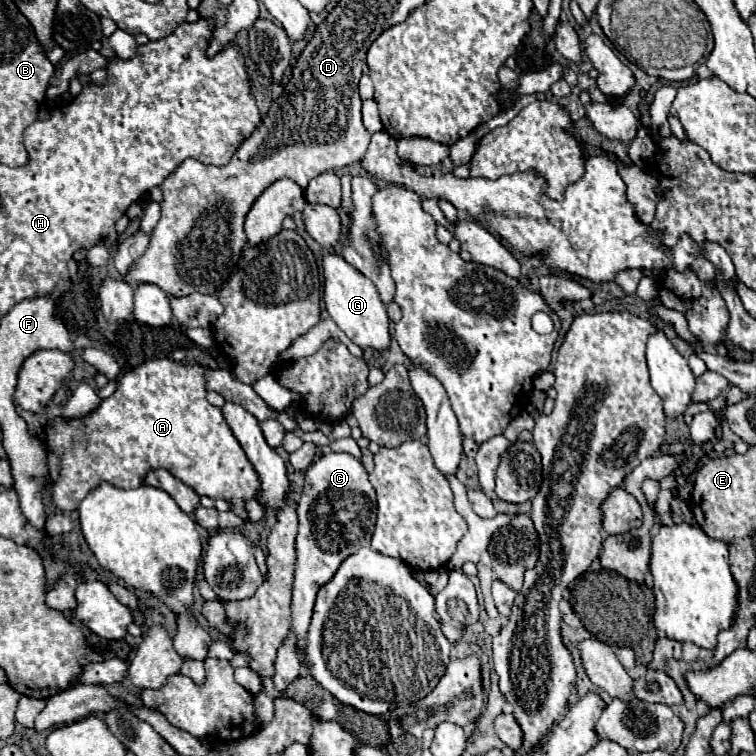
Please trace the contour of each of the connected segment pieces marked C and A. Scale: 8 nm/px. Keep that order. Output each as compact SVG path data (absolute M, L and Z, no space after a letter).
M336 452L324 454L318 460L314 460L308 466L304 476L304 490L296 504L296 514L298 514L298 536L296 536L298 562L296 562L296 578L292 586L292 628L290 630L296 634L296 648L298 648L298 654L302 654L306 648L306 632L312 618L312 608L314 608L318 588L326 584L330 576L334 576L338 566L350 554L356 554L362 546L370 546L370 538L376 524L376 492L368 482L368 474L362 462L352 458L350 454L336 454Z
M156 358L120 376L116 392L102 400L100 406L90 414L70 420L62 416L48 420L38 432L38 438L42 438L46 448L48 486L54 506L62 512L76 510L84 496L100 482L130 490L138 488L148 472L164 468L186 486L194 488L196 494L232 502L232 510L246 520L244 502L258 494L260 480L232 430L228 428L222 410L212 406L206 400L206 394L206 368L202 364L180 364L170 358Z

